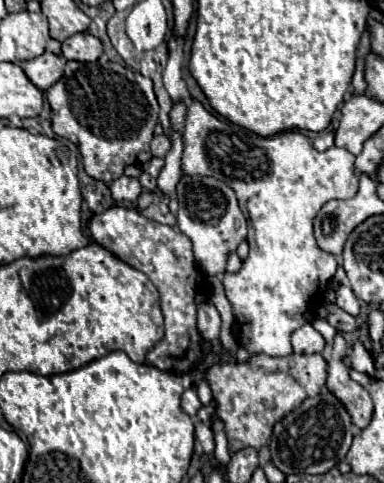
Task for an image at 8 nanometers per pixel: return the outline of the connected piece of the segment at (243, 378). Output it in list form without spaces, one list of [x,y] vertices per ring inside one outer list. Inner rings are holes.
[[[250,355],[248,361],[222,361],[206,371],[206,381],[212,389],[216,401],[216,411],[208,423],[222,421],[228,449],[236,453],[242,447],[260,449],[270,441],[272,427],[294,407],[298,407],[306,397],[318,395],[326,385],[326,361],[318,355]]]

